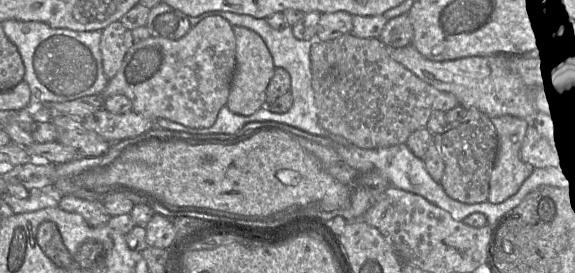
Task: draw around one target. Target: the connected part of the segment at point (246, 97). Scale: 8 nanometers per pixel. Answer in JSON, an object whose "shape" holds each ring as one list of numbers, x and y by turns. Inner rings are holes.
{"shape":[[234,26,236,67,231,81,227,107,237,115,250,116,266,105,266,90,273,77,275,65,264,40,253,30]]}

